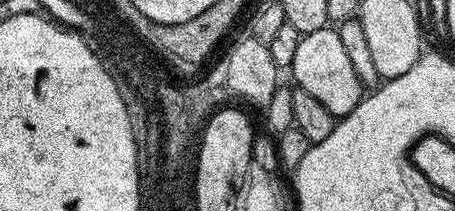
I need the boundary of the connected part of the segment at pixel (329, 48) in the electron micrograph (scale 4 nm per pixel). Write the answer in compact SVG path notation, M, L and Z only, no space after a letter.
M332 27L310 31L301 36L298 51L294 51L290 76L296 80L299 89L314 95L314 99L318 99L318 103L322 103L322 107L326 107L326 111L330 111L337 119L354 111L366 93L350 58L346 56L346 50L342 48L339 32Z

